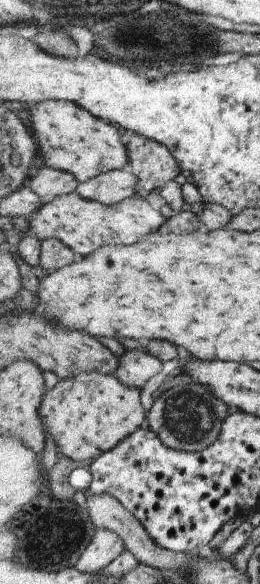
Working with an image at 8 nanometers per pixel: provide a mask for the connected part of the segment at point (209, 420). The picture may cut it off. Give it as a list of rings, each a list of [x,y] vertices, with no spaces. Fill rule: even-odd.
[[[190,381],[160,394],[149,414],[149,422],[167,448],[196,453],[207,450],[220,439],[224,424],[232,411],[210,386]]]

